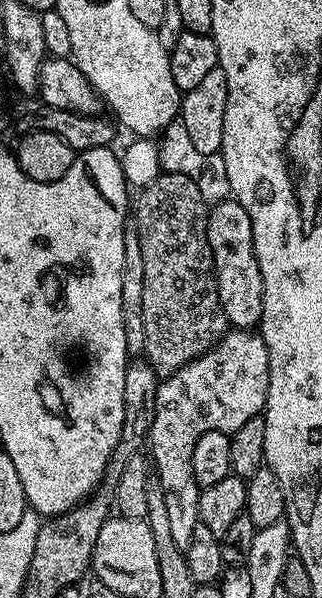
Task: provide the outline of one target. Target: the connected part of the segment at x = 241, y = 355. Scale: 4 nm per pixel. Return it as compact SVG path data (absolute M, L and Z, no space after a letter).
M228 330L215 343L215 347L193 362L181 366L173 375L160 383L155 399L155 413L151 423L149 437L150 459L153 461L153 472L159 475L157 486L165 494L165 506L169 513L169 527L173 542L186 550L193 538L193 526L199 522L199 493L201 491L197 478L193 478L193 446L201 434L209 430L228 434L241 430L249 418L260 415L267 407L269 394L269 350L263 337L251 330Z

